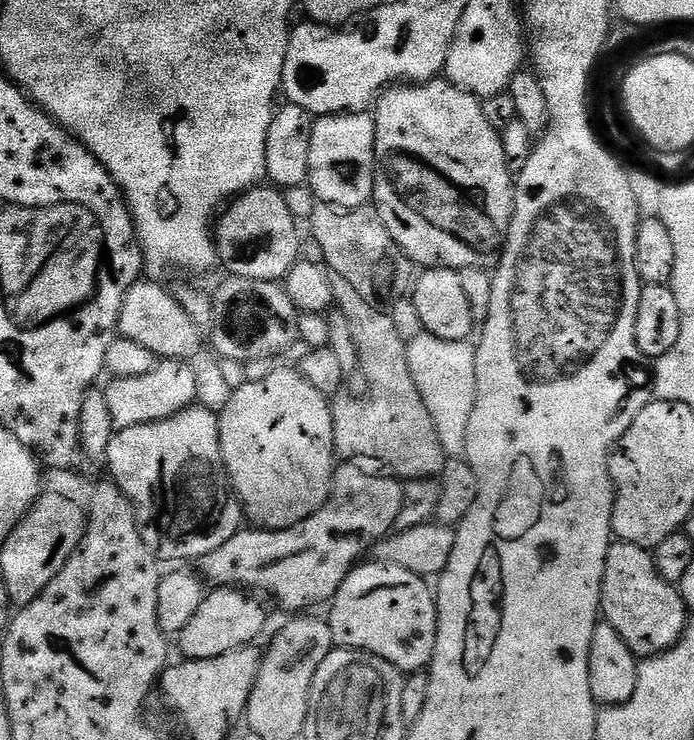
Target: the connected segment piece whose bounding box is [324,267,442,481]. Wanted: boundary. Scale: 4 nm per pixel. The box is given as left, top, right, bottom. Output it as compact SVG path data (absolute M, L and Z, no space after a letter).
M325 267L324 273L326 282L330 282L335 307L346 314L346 322L350 322L350 334L354 334L360 363L358 372L364 375L365 388L364 396L340 394L331 401L335 451L339 455L341 452L344 458L377 456L405 481L420 480L435 472L437 475L442 468L440 439L430 418L430 410L426 410L426 402L422 402L422 394L418 394L418 386L410 374L408 344L400 337L391 315L383 307L362 298L362 294L358 294L338 270Z

